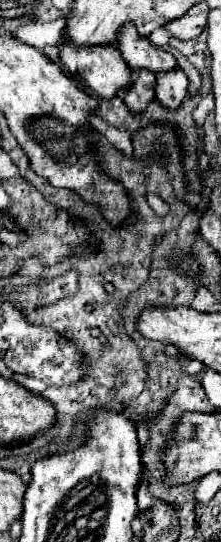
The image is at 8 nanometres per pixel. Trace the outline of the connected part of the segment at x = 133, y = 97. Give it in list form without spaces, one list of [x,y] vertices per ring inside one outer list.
[[[143,70],[143,74],[133,74],[135,82],[131,84],[131,90],[125,90],[123,102],[133,114],[139,114],[147,108],[149,102],[155,100],[155,74],[149,70]]]

